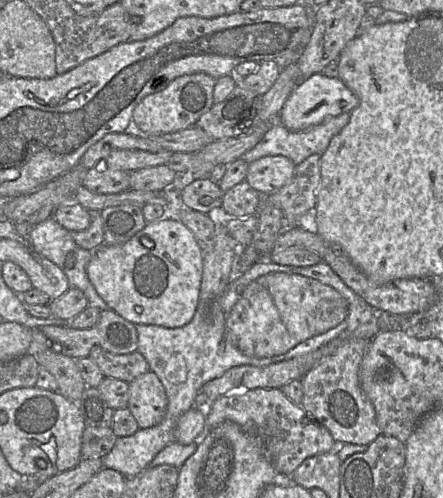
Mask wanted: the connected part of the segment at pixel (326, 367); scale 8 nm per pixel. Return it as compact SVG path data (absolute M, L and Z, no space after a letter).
M355 339L345 343L300 379L303 386L302 408L322 424L335 441L369 445L381 435L375 409L361 389L359 380L360 365L369 342Z

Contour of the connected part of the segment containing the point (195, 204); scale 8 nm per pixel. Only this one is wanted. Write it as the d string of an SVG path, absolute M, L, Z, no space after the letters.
M208 177L195 179L185 184L180 190L180 197L185 207L207 214L213 208L222 206L224 192L218 183Z

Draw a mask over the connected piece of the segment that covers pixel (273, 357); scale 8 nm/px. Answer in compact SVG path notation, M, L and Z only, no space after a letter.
M260 260L252 265L244 273L235 275L229 282L226 290L223 294L214 300L211 304L201 303L199 294L199 304L195 312L193 319L186 325L178 328L166 328L157 325L136 325L136 331L138 335L138 348L137 351L140 352L146 359L150 370L155 373L163 384L166 395L168 398L168 406L166 410L165 417L163 420L150 428L139 429L131 436L118 437L112 449L102 458L103 468L110 468L118 471L126 478L130 478L138 475L147 467L154 467L162 464L171 465L176 468L181 468L185 461L197 450L198 443L191 444L181 444L174 440L175 429L179 418L186 413L188 410L194 407L195 400L203 385L211 380L221 377L229 369L240 366L240 365L251 365L264 367L273 363L278 363L281 361L289 360L309 352L312 352L321 346L325 345L332 339L339 336L342 332L346 330L353 330L361 324L370 321L376 314L376 312L384 312L376 310L371 307L362 297L357 295L352 289L350 289L342 279L333 271L333 269L324 261L320 263L309 266L309 267L295 267L295 266L283 266L273 263L268 260Z

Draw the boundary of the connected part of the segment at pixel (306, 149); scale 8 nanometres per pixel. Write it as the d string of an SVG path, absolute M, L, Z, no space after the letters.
M344 112L300 131L288 130L275 120L269 125L262 140L254 148L243 154L242 158L249 164L262 157L282 155L289 158L295 165L300 164L313 154L322 155L329 146L331 139L347 125L349 120L350 112Z

